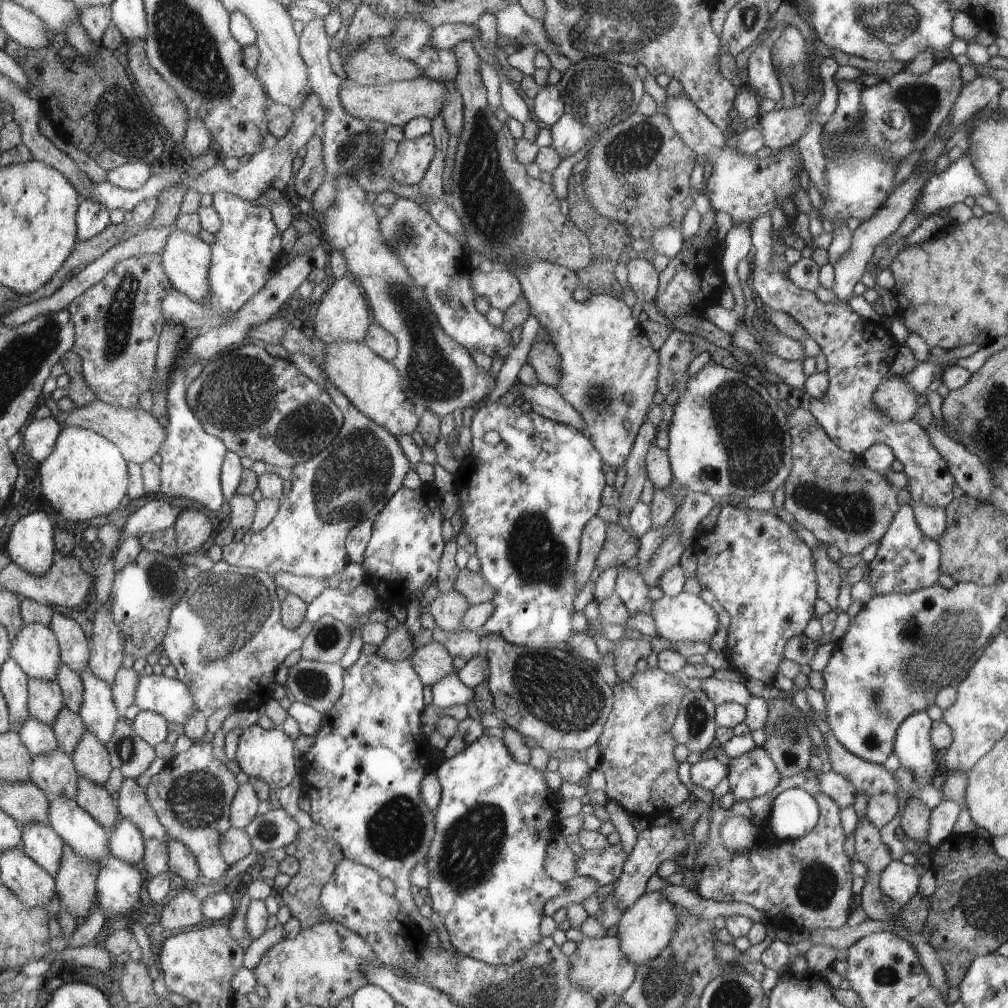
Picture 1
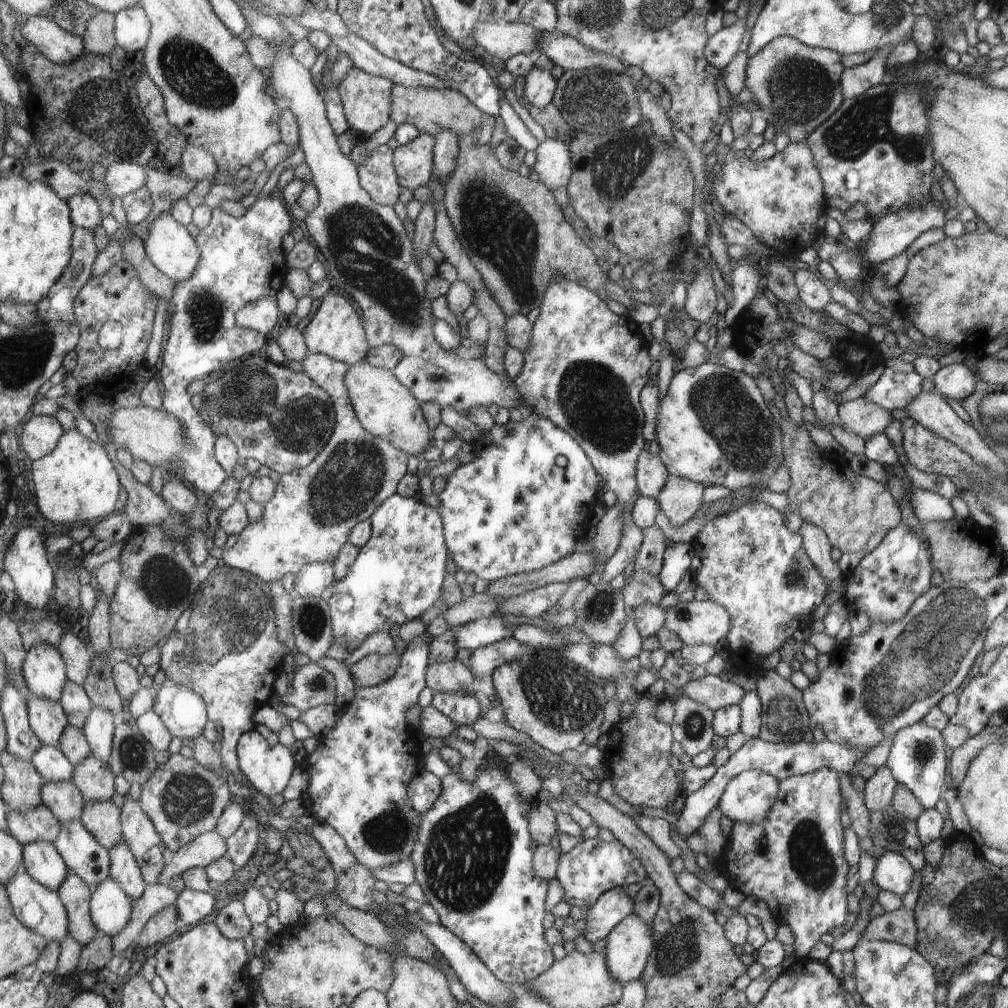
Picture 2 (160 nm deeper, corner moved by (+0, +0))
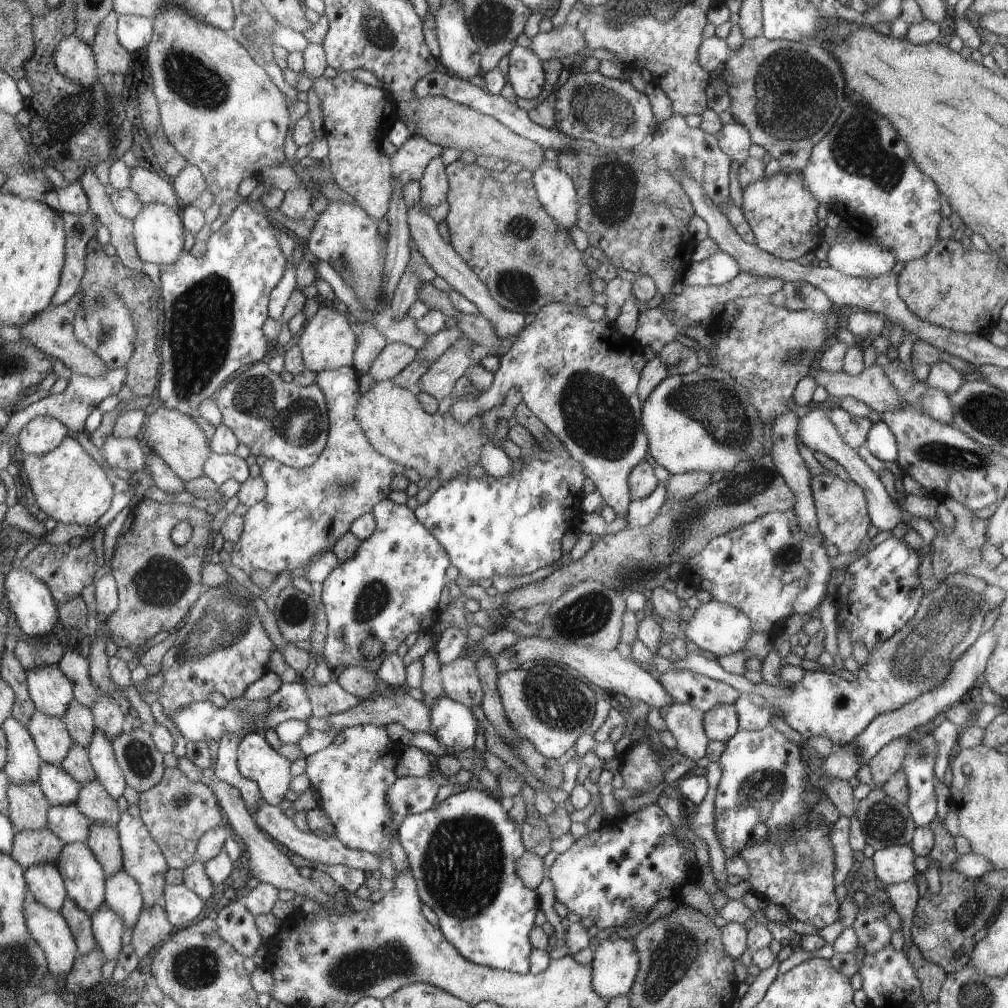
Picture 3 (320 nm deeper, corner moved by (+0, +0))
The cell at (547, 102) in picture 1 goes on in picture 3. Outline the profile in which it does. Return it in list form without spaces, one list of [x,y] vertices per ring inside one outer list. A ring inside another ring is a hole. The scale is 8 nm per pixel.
[[[523,43],[514,46],[509,53],[508,81],[513,85],[517,98],[534,100],[545,86],[544,68],[538,55]]]

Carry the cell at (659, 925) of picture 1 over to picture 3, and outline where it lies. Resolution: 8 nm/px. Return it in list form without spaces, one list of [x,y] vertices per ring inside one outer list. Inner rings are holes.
[[[610,936],[600,942],[594,952],[592,986],[608,1001],[629,995],[638,975],[639,960],[633,940]]]

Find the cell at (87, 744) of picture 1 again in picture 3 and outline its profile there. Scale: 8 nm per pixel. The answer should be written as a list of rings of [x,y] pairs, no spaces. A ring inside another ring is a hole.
[[[98,778],[80,786],[76,805],[94,824],[106,824],[110,828],[118,826],[120,812],[117,801],[108,794],[108,790],[100,784]]]

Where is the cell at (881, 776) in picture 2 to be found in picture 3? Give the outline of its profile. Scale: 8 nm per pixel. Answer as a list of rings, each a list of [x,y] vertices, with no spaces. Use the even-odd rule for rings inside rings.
[[[909,738],[895,739],[890,744],[886,744],[879,752],[870,760],[869,767],[872,772],[872,780],[870,788],[882,788],[886,784],[886,780],[890,779],[892,774],[896,774],[901,768],[904,758],[906,758],[906,750],[908,750]]]

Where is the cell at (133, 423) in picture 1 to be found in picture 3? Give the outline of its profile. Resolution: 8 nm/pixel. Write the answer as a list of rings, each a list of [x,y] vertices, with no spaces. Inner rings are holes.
[[[159,403],[154,404],[148,411],[138,438],[145,449],[158,454],[166,462],[166,466],[184,481],[203,477],[204,464],[208,456],[213,454],[208,438],[205,438],[204,432],[191,417]]]

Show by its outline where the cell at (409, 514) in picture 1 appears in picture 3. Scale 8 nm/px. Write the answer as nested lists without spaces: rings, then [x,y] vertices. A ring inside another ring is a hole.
[[[390,498],[371,511],[376,518],[376,531],[361,542],[352,559],[330,572],[319,587],[326,614],[327,632],[322,656],[338,672],[348,666],[366,666],[377,672],[390,654],[400,654],[412,634],[431,634],[440,626],[444,612],[444,590],[455,578],[452,558],[434,534],[406,504],[394,504]],[[368,638],[382,642],[382,655],[374,660],[362,656],[360,644]]]

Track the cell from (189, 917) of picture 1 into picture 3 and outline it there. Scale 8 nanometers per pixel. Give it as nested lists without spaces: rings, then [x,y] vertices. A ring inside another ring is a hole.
[[[161,903],[144,907],[132,931],[131,944],[136,955],[141,959],[154,953],[170,937],[172,929]]]

